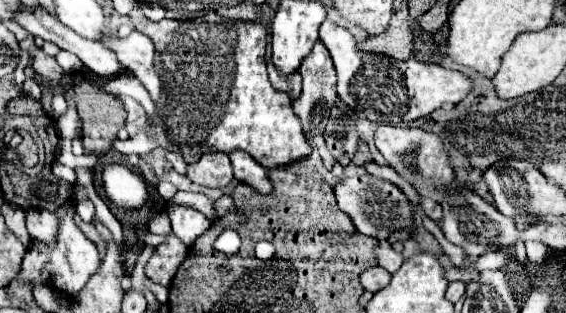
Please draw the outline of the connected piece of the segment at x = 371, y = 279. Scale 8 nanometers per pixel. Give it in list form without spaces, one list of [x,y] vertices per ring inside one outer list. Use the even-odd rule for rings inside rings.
[[[377,265],[361,273],[361,285],[365,287],[365,291],[371,291],[371,293],[383,289],[389,281],[391,281],[391,273],[377,267]]]

